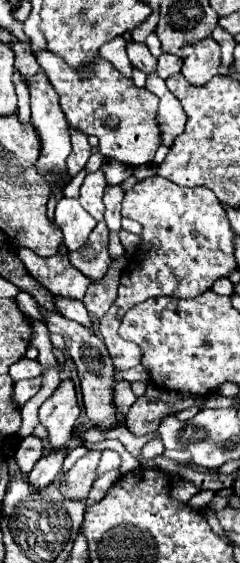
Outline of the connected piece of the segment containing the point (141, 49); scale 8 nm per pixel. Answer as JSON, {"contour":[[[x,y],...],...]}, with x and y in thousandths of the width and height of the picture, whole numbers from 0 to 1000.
{"contour":[[[533,75],[533,103],[550,110],[550,117],[583,121],[592,128],[642,128],[650,124],[650,103],[625,96],[617,82],[592,75]]]}

